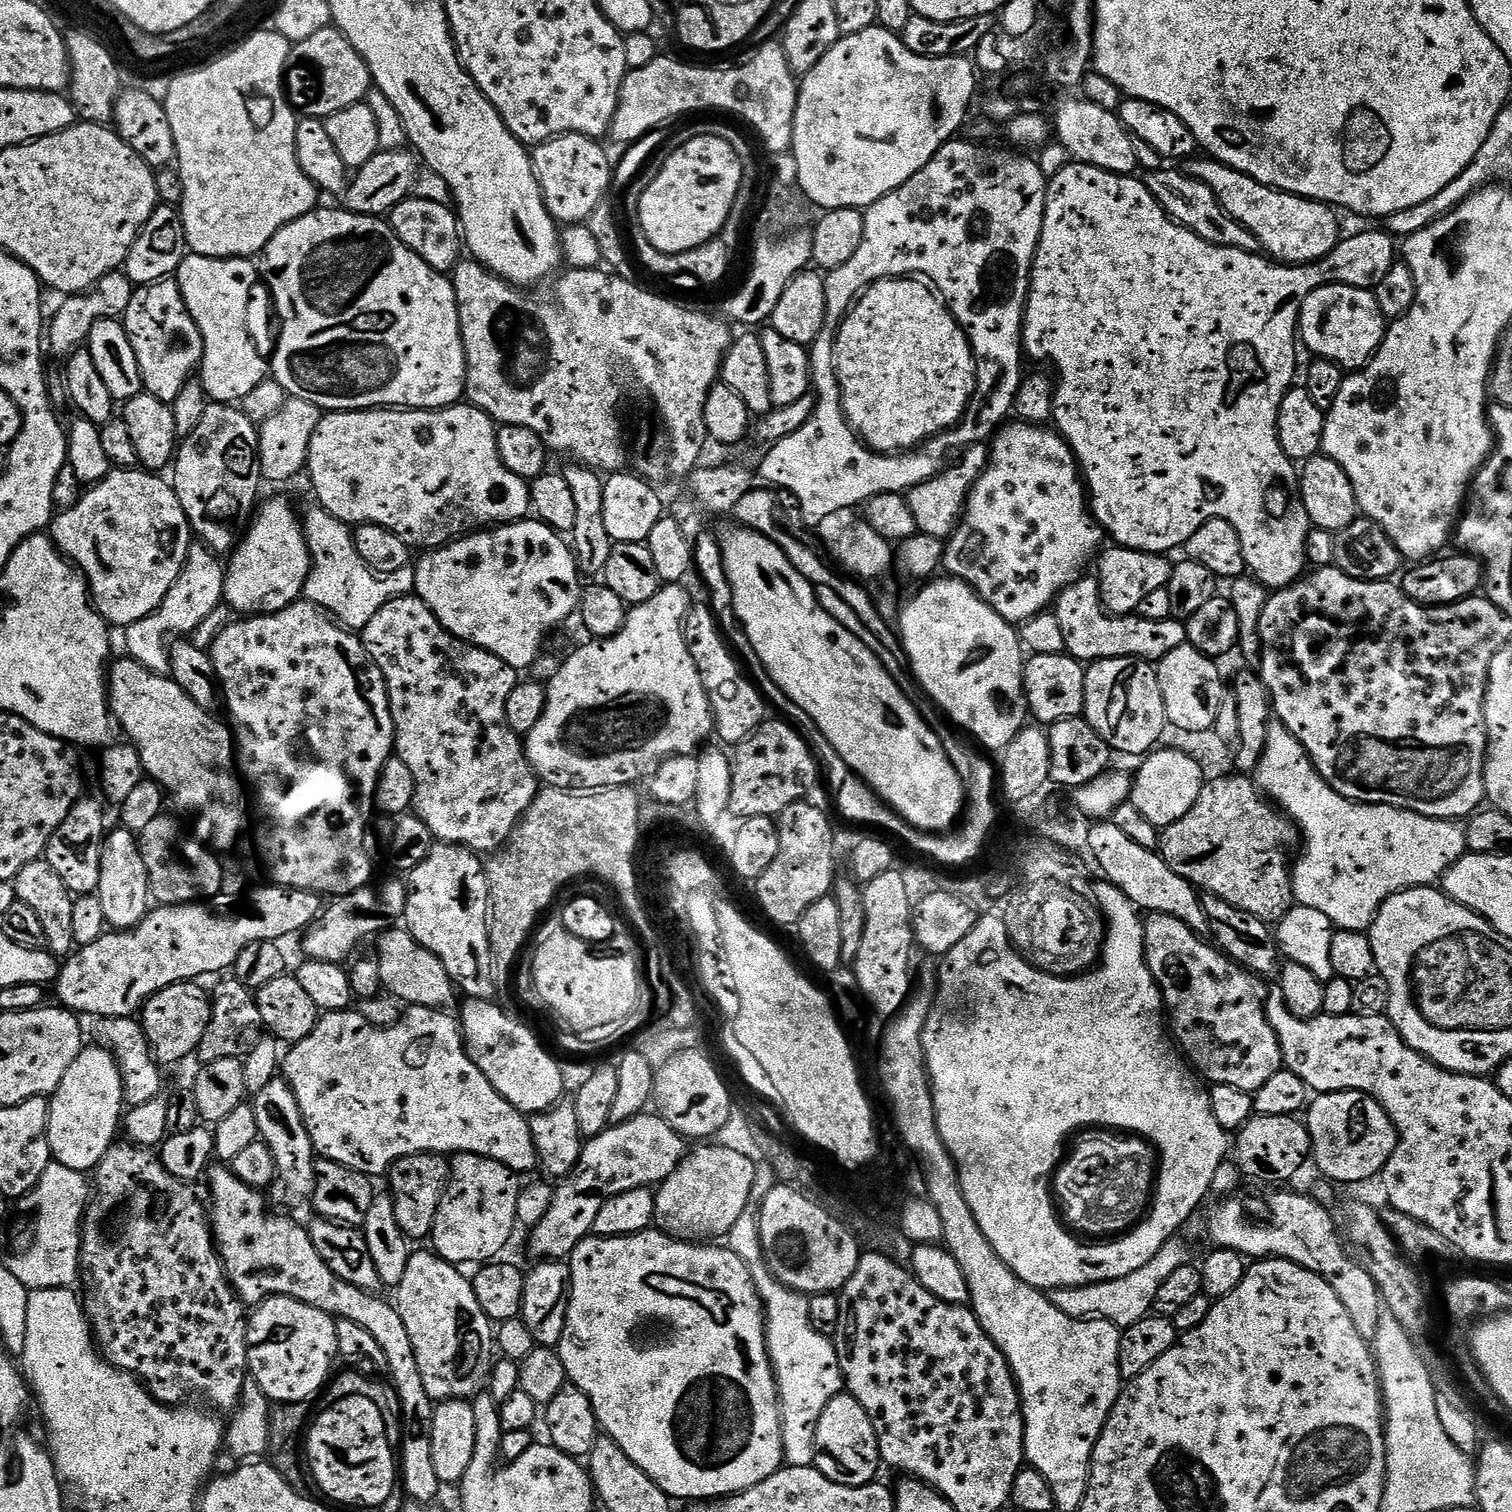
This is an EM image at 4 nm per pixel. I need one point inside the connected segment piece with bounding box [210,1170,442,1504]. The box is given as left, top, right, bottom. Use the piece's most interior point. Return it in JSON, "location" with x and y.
{"location":[263,1255]}

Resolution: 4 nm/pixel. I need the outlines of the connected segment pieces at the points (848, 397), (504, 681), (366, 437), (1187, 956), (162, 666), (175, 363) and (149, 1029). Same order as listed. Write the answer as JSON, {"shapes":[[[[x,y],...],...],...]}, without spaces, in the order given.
{"shapes":[[[[920,278],[879,280],[876,284],[870,285],[865,292],[860,293],[836,332],[834,359],[836,359],[836,373],[840,383],[840,401],[844,407],[844,416],[848,419],[848,425],[872,451],[881,454],[907,453],[949,429],[955,429],[965,419],[964,411],[969,411],[972,394],[976,391],[976,358],[972,354],[972,343],[969,342],[968,335],[960,329],[960,324],[953,318],[939,295]]],[[[415,594],[399,596],[397,600],[386,602],[386,606],[382,606],[382,610],[378,610],[378,614],[374,614],[374,618],[370,618],[368,625],[362,630],[362,639],[370,658],[382,670],[384,681],[388,687],[388,701],[396,731],[395,755],[402,762],[406,762],[406,766],[410,766],[410,774],[414,774],[414,786],[416,787],[412,799],[414,814],[418,818],[422,818],[422,822],[426,822],[426,826],[430,826],[432,835],[437,841],[445,844],[458,844],[477,854],[491,854],[503,848],[538,791],[538,777],[532,771],[532,767],[528,765],[528,757],[524,754],[521,737],[517,733],[511,732],[506,724],[506,698],[510,698],[510,690],[514,690],[514,686],[518,682],[517,669],[502,662],[502,658],[481,648],[476,648],[472,644],[467,644],[465,640],[459,640],[457,636],[450,635],[438,622],[438,618],[434,618],[434,614],[428,609],[426,602]]],[[[467,402],[453,404],[450,408],[435,410],[365,410],[363,412],[330,412],[324,414],[310,438],[306,475],[312,479],[312,488],[316,491],[319,507],[324,508],[331,516],[338,518],[343,524],[359,526],[362,524],[377,524],[402,538],[409,549],[435,550],[450,544],[454,540],[467,537],[477,530],[489,526],[515,524],[517,520],[525,519],[532,506],[532,494],[529,481],[514,474],[502,462],[498,454],[496,434],[498,425],[487,412],[481,408],[473,408]]],[[[1153,912],[1144,920],[1144,961],[1148,963],[1156,985],[1164,993],[1164,1006],[1170,1017],[1170,1032],[1187,1063],[1209,1085],[1221,1084],[1255,1094],[1282,1068],[1284,1055],[1280,1053],[1280,1043],[1268,1024],[1262,996],[1260,1000],[1256,993],[1257,981],[1235,960],[1229,960],[1219,948],[1205,940],[1178,918]]],[[[193,542],[188,547],[188,557],[166,598],[156,611],[146,618],[134,622],[123,633],[124,644],[128,647],[127,655],[151,672],[168,676],[171,670],[169,645],[173,638],[184,638],[215,610],[224,600],[225,565],[220,564],[221,557],[206,545]]],[[[175,279],[139,285],[130,298],[130,306],[126,306],[122,323],[130,338],[130,346],[134,346],[134,358],[138,358],[143,391],[163,404],[172,405],[188,381],[197,375],[204,357],[202,334],[186,310],[182,290]]],[[[196,982],[175,984],[169,988],[163,988],[161,992],[156,992],[149,1000],[144,1001],[142,1009],[144,1033],[148,1039],[148,1049],[152,1051],[152,1057],[155,1058],[157,1064],[167,1066],[167,1064],[176,1064],[179,1060],[186,1059],[188,1055],[191,1057],[196,1047],[202,1042],[202,1034],[206,1034],[206,1026],[210,1022],[212,1002],[209,993],[203,992],[200,986]]]]}

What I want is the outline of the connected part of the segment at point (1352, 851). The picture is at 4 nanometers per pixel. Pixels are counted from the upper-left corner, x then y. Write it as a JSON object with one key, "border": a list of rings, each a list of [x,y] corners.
{"border":[[[1279,722],[1268,725],[1265,746],[1256,763],[1254,783],[1296,825],[1302,837],[1304,853],[1297,860],[1295,857],[1290,868],[1295,903],[1326,914],[1336,930],[1367,933],[1386,898],[1407,888],[1435,885],[1468,852],[1466,827],[1461,821],[1430,818],[1385,804],[1357,804],[1340,796],[1317,774],[1298,738]]]}

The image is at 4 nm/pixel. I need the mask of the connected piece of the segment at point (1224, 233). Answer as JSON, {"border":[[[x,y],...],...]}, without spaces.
{"border":[[[1161,168],[1145,177],[1145,184],[1155,200],[1159,202],[1177,224],[1198,234],[1204,241],[1227,248],[1241,249],[1244,252],[1256,252],[1259,244],[1249,231],[1242,225],[1225,215],[1224,209],[1217,202],[1213,191],[1200,180],[1186,176],[1179,169]]]}

